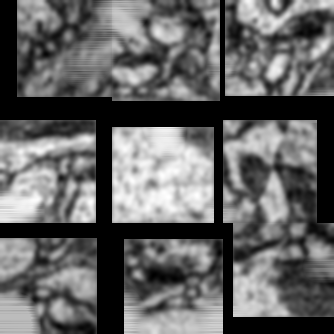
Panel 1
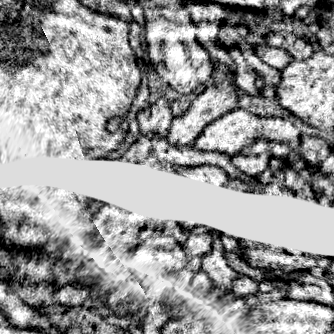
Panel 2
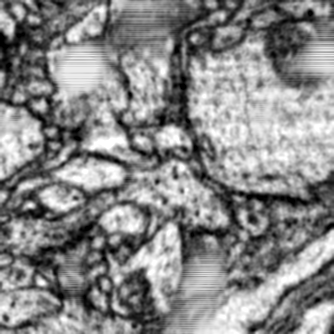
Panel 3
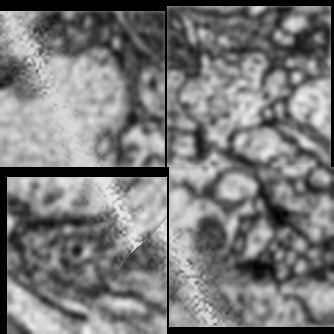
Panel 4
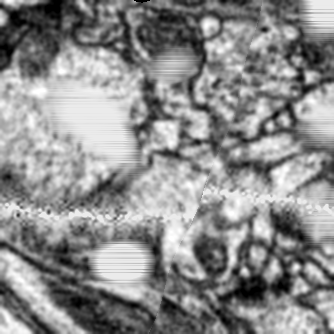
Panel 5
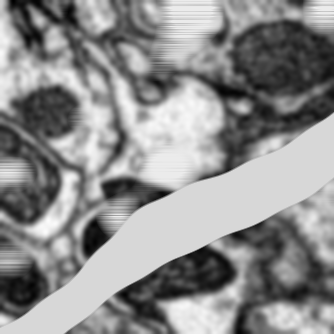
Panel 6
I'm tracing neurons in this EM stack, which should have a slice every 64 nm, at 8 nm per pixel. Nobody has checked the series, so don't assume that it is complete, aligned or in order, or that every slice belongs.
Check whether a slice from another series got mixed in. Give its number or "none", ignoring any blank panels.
6

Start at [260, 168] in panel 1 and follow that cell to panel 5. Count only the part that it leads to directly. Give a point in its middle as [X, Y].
[199, 251]

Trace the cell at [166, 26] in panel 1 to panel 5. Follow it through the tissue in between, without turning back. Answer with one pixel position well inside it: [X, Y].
[162, 135]

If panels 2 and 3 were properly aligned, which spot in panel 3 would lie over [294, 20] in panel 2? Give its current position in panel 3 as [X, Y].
[34, 66]

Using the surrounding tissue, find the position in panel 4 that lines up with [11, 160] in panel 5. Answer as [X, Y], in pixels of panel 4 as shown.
[8, 162]

